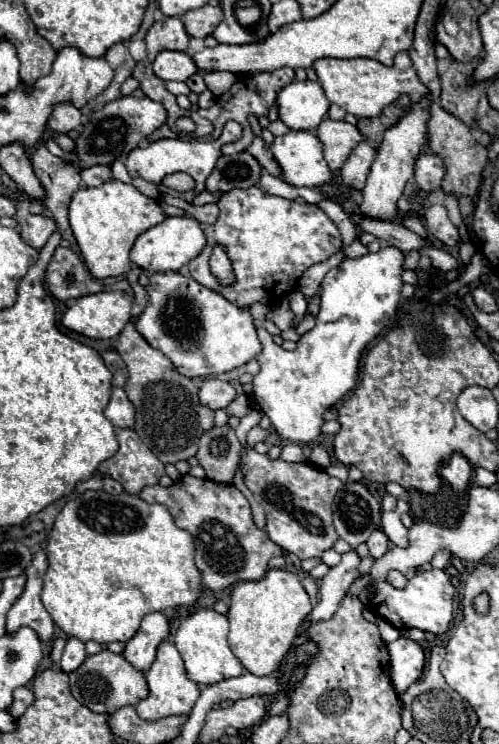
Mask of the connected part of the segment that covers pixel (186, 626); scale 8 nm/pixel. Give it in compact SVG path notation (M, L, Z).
M214 609L196 611L180 623L180 627L174 635L174 645L184 659L188 679L196 681L198 685L212 685L212 683L218 683L218 681L224 681L230 677L238 677L244 673L244 665L230 651L230 643L226 641L228 633L230 633L228 612L226 615L220 615Z

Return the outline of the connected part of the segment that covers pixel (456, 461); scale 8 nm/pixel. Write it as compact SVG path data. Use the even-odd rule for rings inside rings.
M454 453L442 467L440 467L440 475L454 487L454 491L462 493L468 487L468 481L472 477L472 465L468 463L468 459L460 453Z

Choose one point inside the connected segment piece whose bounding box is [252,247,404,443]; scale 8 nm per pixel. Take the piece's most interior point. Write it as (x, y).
(359, 298)

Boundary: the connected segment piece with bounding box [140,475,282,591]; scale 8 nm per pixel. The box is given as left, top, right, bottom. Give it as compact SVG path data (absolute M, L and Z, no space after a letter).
M184 475L170 487L144 487L140 499L144 499L146 503L164 505L174 517L174 523L192 535L196 545L196 567L202 573L202 583L212 591L222 591L238 581L262 579L266 575L270 557L282 555L282 547L272 543L266 531L254 525L250 503L230 483L220 485L210 479Z

